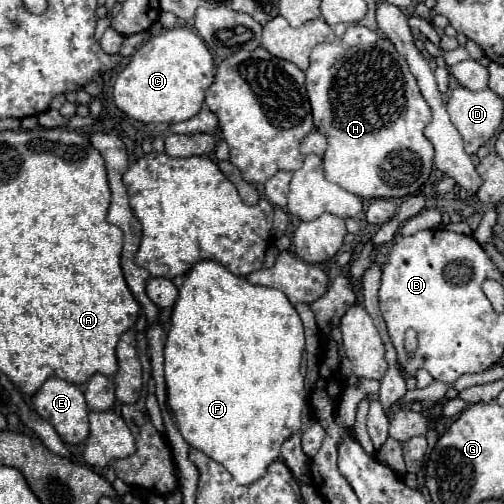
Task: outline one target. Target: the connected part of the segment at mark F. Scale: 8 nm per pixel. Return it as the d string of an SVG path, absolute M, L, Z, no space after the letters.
M199 261L195 267L189 271L187 281L179 289L179 297L173 307L171 315L171 329L167 335L167 343L164 346L164 377L167 391L167 406L177 425L179 433L183 439L189 443L189 447L203 451L207 457L213 461L221 463L235 479L239 485L251 485L257 479L267 475L267 467L279 459L279 449L283 441L287 441L293 433L301 429L301 411L307 405L307 391L303 387L303 373L301 373L301 363L303 363L303 351L305 351L305 335L303 335L303 325L301 319L295 311L295 307L289 303L289 299L279 291L271 287L259 287L247 283L243 277L237 277L229 273L225 267L221 267L215 261Z

